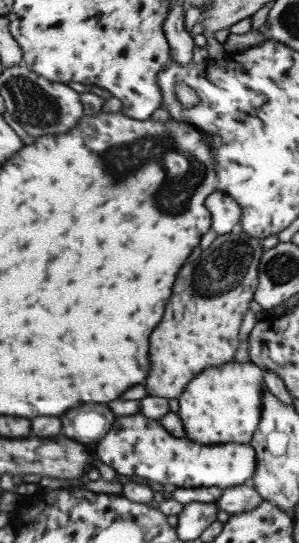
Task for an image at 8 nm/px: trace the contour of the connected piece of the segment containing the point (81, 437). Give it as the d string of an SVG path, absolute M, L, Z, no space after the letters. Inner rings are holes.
M69 409L65 415L59 417L63 423L63 433L79 443L96 443L105 436L107 425L103 421L103 415L95 413L95 411L81 411L73 417L73 411ZM73 419L73 425L71 425ZM75 429L75 431L73 431Z

